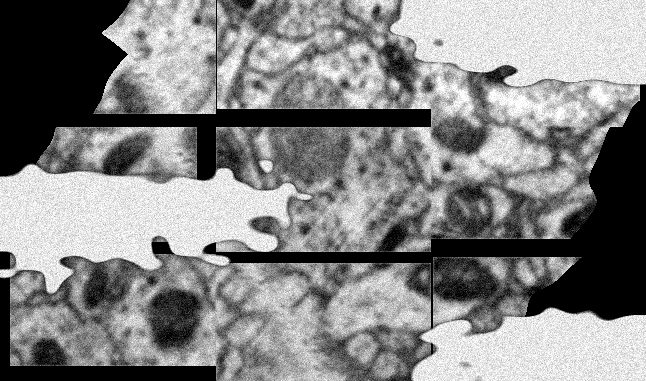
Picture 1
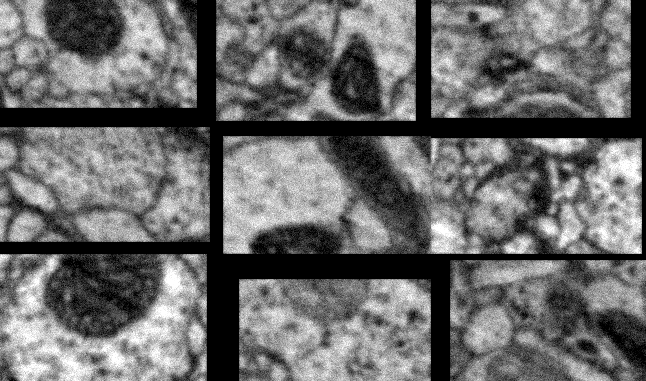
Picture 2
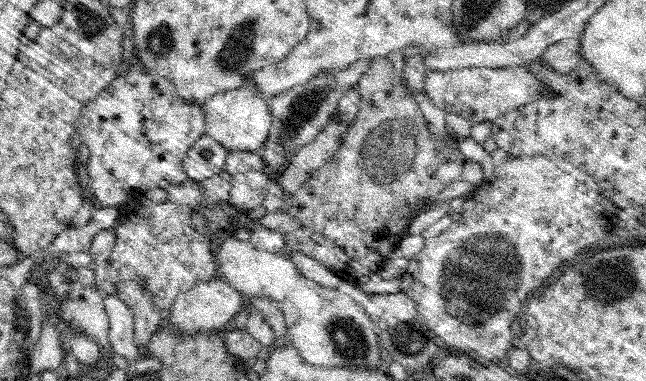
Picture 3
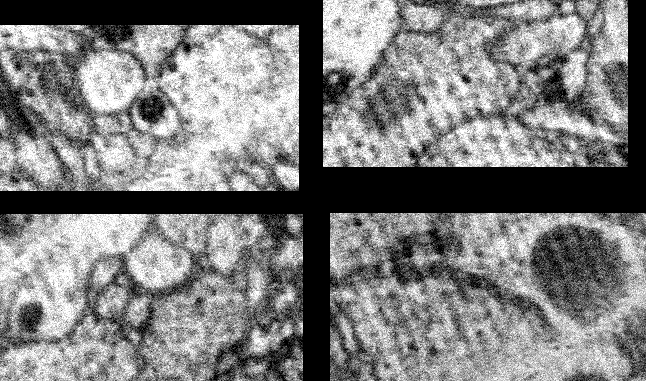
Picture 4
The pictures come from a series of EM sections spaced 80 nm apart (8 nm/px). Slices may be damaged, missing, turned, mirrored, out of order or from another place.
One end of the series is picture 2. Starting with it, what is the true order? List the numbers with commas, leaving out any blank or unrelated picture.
2, 1, 3, 4

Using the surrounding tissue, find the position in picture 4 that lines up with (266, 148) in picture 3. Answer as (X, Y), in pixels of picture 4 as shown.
(88, 111)

